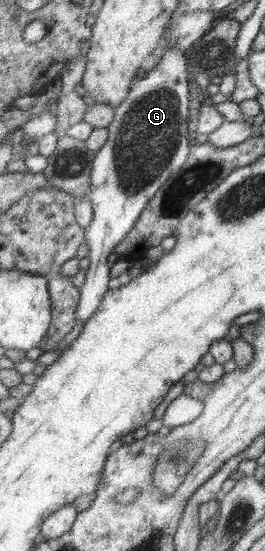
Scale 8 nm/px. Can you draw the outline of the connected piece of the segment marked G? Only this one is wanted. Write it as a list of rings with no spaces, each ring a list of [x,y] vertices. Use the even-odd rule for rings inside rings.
[[[160,44],[157,51],[160,55],[159,62],[145,76],[131,82],[127,96],[114,107],[113,120],[108,124],[108,137],[101,148],[95,153],[90,165],[90,192],[85,196],[92,207],[92,218],[84,229],[84,244],[87,247],[89,267],[85,271],[85,280],[81,285],[78,304],[75,310],[75,319],[84,323],[99,307],[103,295],[108,291],[109,266],[107,256],[113,252],[125,236],[135,225],[137,218],[155,192],[165,183],[165,180],[175,169],[185,163],[190,145],[187,140],[187,98],[189,96],[189,80],[187,80],[187,61],[184,53],[175,46]]]

